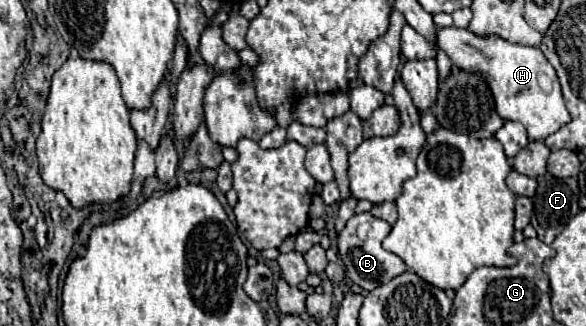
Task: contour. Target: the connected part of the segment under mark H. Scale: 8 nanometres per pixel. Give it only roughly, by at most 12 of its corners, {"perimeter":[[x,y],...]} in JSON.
{"perimeter":[[438,28],[462,70],[482,72],[504,120],[544,140],[570,122],[538,48]]}

